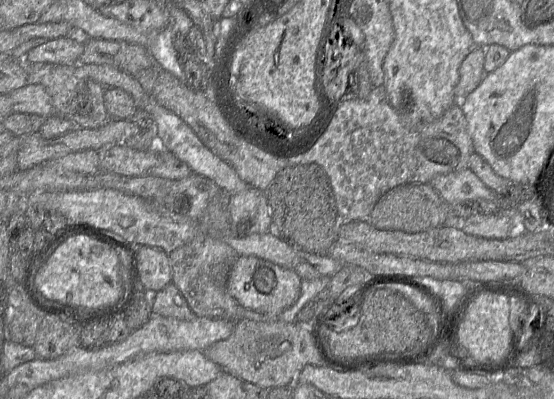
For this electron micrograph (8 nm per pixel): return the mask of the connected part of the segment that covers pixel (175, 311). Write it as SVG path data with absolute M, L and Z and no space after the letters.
M172 282L152 295L153 315L171 317L184 321L192 320L195 317L187 301Z

